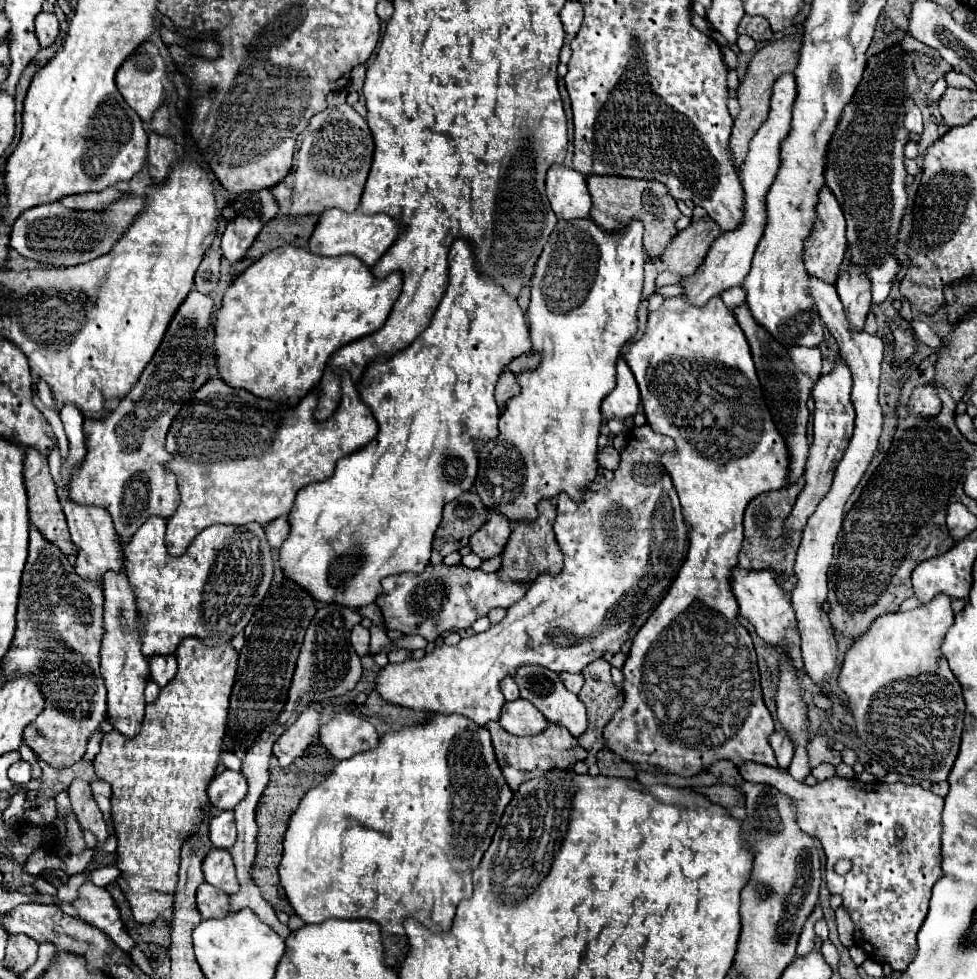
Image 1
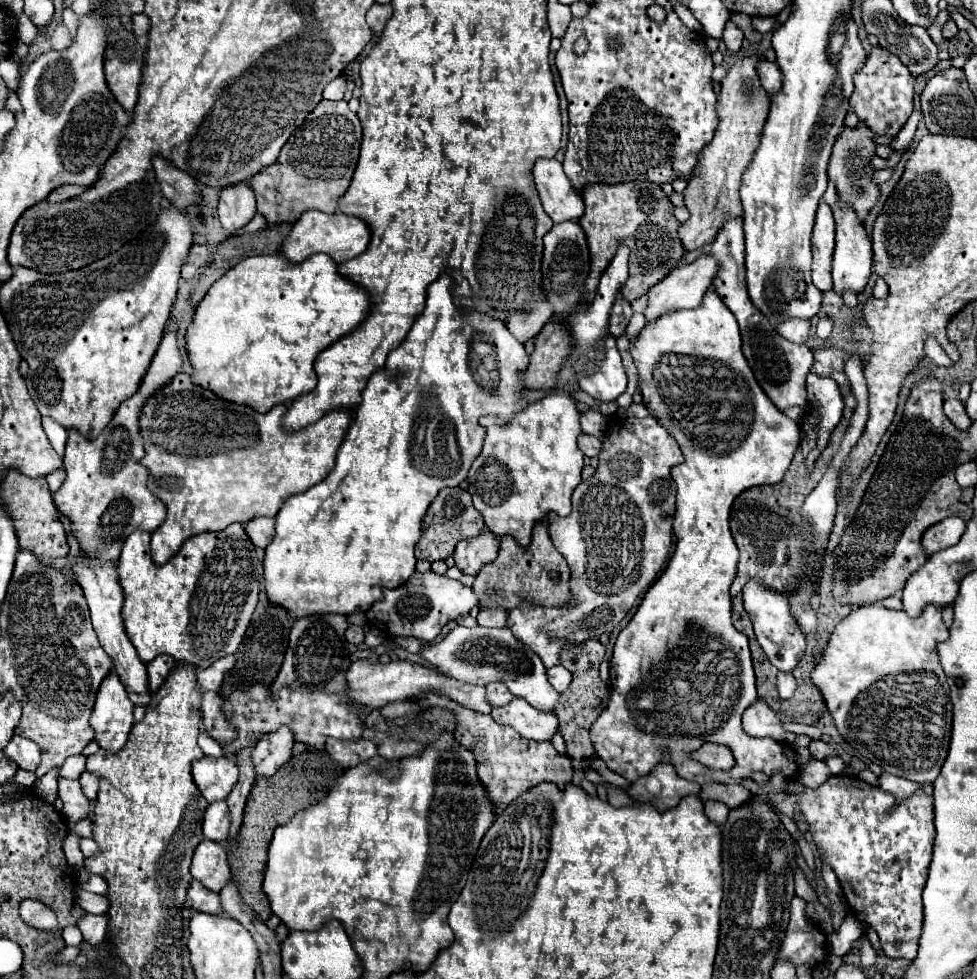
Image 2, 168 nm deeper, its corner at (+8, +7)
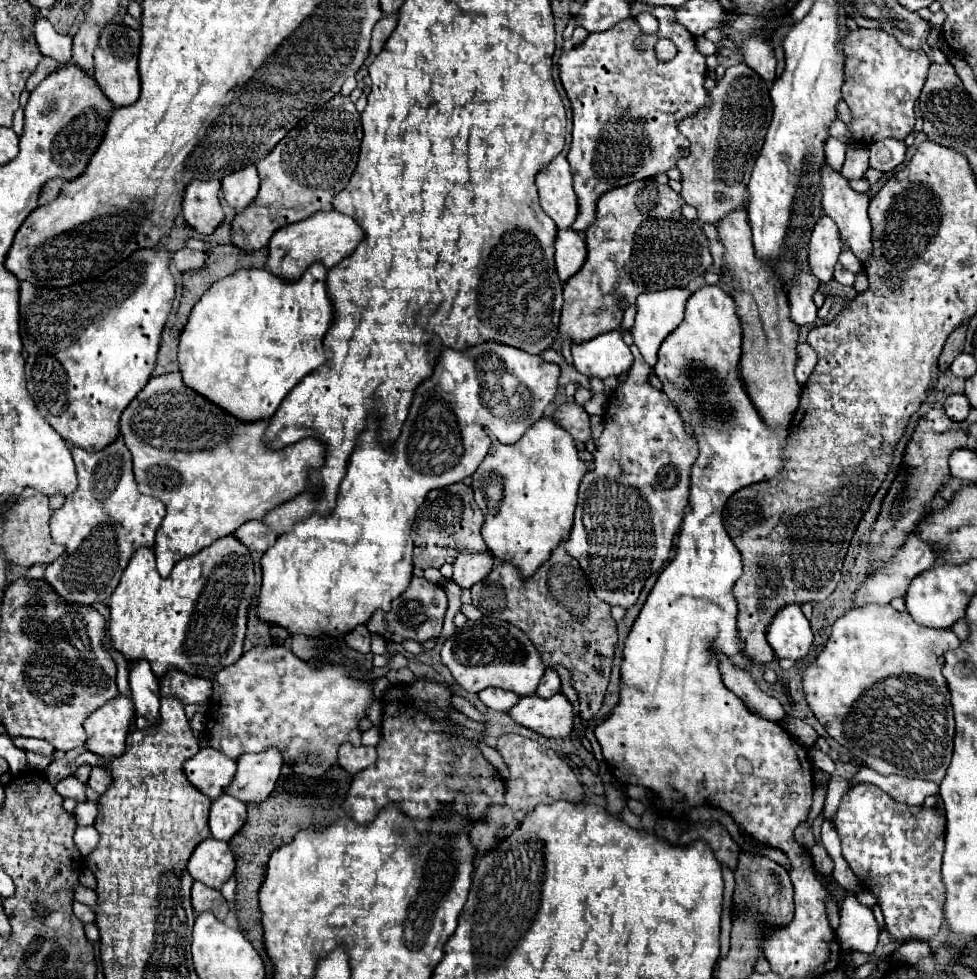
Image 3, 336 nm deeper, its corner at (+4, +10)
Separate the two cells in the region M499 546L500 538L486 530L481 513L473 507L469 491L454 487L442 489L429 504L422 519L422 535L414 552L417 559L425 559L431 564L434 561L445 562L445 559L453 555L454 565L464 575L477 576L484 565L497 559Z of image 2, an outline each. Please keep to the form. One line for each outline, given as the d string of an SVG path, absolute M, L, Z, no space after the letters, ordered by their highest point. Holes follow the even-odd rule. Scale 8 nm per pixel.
M459 487L445 488L436 495L429 504L422 519L422 535L415 545L415 557L425 559L433 564L434 561L444 561L455 552L460 541L476 538L486 530L481 513L473 507L469 491Z
M483 530L476 538L457 543L453 554L454 565L461 569L464 575L477 576L484 565L497 559L499 546L500 538L489 530Z

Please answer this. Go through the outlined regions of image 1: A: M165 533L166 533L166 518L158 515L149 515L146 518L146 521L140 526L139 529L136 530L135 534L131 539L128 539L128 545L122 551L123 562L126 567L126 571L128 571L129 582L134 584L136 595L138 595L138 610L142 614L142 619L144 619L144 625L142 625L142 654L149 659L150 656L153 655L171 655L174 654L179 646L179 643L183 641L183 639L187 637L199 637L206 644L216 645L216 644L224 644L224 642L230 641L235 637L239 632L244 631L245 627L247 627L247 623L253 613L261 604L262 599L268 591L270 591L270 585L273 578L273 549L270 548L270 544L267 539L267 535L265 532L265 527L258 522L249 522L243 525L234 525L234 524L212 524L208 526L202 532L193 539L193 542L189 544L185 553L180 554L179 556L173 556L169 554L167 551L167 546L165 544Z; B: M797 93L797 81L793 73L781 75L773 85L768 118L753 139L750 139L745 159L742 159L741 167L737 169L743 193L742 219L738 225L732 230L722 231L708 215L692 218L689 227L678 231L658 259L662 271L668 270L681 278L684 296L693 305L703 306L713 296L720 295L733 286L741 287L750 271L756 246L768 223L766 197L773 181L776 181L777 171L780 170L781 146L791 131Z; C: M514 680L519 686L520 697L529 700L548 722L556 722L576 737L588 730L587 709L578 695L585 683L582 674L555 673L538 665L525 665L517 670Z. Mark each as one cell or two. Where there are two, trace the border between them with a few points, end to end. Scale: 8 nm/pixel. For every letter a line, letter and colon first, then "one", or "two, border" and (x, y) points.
A: one
B: two, border (721, 230), (712, 239), (705, 257), (695, 271), (690, 276), (681, 279)
C: two, border (559, 673), (558, 678), (560, 681), (569, 690), (577, 694)

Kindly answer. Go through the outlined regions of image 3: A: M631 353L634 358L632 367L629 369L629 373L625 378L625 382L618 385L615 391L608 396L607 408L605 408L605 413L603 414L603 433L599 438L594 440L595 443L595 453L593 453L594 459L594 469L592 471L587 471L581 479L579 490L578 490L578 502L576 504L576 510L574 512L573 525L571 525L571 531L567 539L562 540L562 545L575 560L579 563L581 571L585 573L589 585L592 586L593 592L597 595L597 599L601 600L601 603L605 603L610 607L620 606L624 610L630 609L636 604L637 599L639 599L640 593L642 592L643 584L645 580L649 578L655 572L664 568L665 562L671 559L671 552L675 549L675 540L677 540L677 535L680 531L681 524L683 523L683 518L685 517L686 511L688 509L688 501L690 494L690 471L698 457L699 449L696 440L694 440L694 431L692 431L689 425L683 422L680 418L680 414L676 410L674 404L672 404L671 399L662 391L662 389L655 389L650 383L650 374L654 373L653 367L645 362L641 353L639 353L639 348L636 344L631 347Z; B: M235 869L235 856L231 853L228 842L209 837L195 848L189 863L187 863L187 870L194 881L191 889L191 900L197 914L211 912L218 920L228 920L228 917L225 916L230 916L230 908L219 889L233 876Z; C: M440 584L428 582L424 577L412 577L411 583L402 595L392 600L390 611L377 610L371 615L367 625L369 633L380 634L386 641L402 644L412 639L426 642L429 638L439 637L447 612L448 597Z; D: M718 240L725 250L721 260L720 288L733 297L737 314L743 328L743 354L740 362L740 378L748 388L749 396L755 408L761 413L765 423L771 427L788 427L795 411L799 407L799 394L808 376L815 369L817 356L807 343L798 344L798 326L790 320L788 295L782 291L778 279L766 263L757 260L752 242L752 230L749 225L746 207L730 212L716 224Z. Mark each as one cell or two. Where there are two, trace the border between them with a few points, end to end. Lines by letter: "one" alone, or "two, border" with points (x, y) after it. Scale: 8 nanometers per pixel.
A: one
B: two, border (194, 881), (198, 880), (218, 890)
C: one
D: two, border (798, 344), (795, 347), (797, 361), (793, 372), (795, 379), (802, 386)

